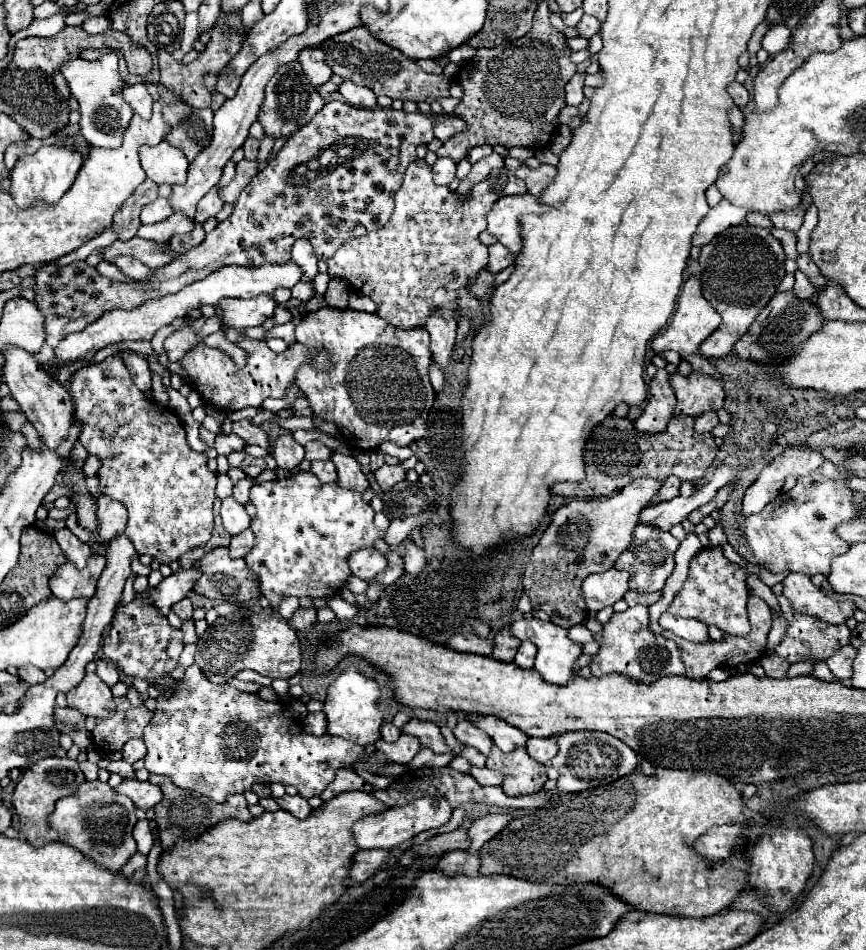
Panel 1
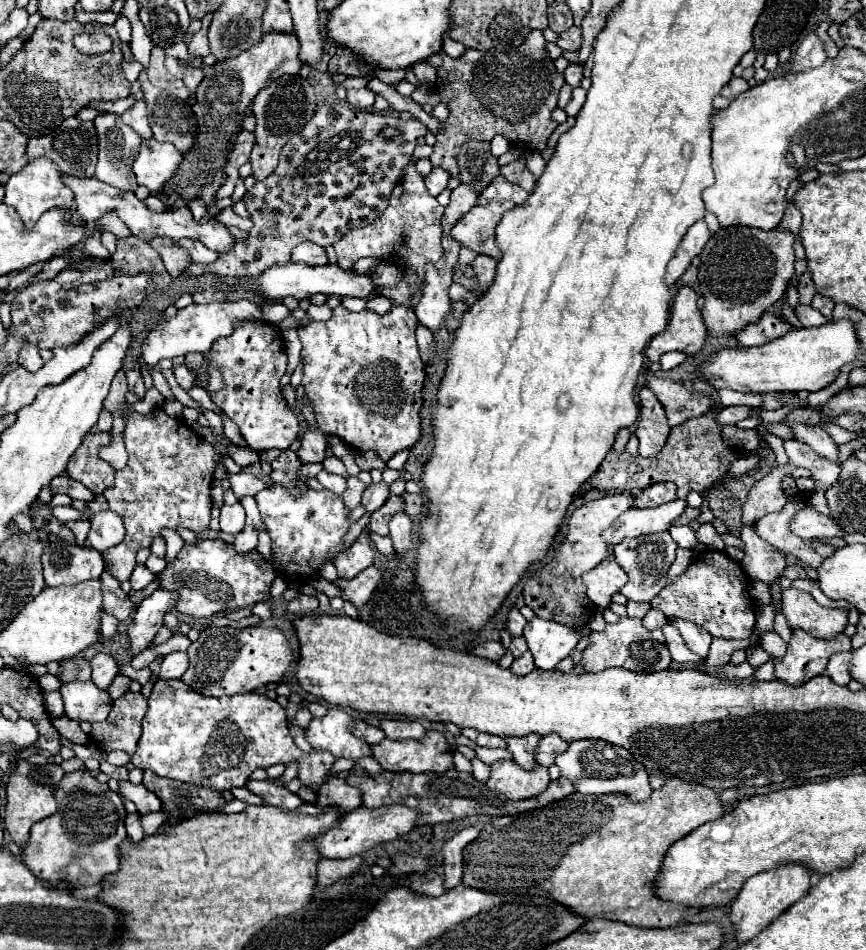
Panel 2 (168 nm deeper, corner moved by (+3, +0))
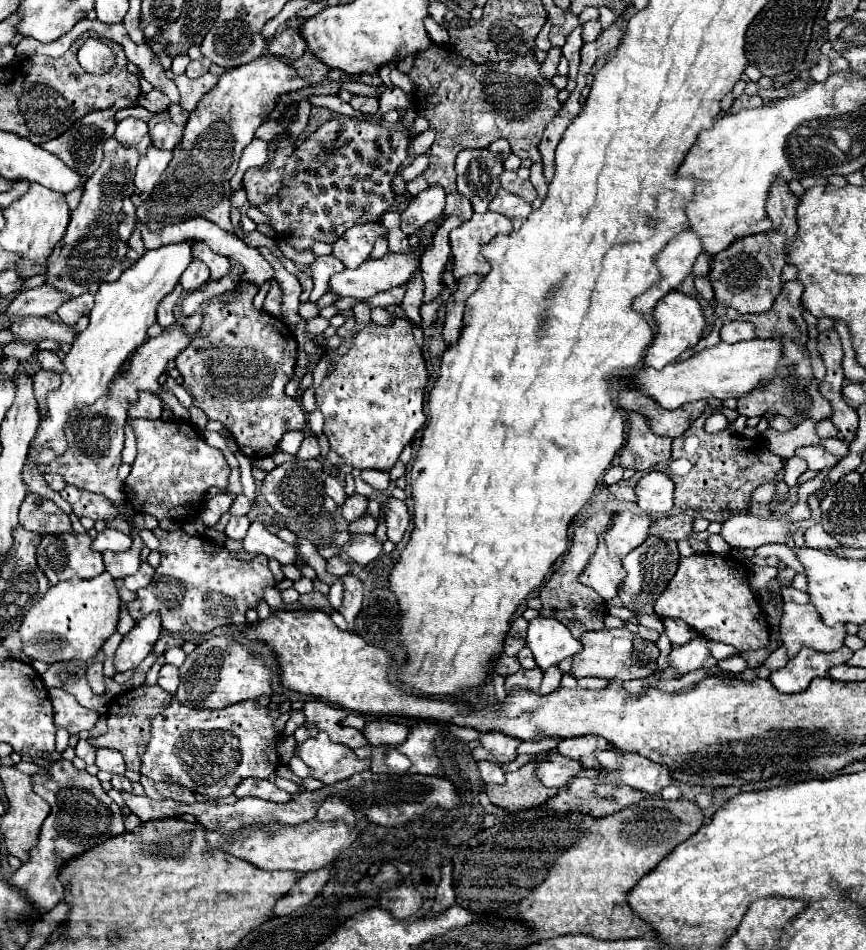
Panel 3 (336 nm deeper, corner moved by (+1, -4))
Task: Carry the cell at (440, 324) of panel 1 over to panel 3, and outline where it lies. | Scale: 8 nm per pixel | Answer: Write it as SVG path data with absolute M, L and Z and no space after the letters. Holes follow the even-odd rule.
M452 215L444 221L444 225L436 231L434 235L434 247L430 247L422 257L420 257L420 269L422 269L422 279L424 279L424 285L426 285L426 291L424 291L424 303L430 303L438 297L440 293L440 277L442 277L442 271L448 263L448 257L450 257L450 245L448 245L448 233L462 225L462 221Z

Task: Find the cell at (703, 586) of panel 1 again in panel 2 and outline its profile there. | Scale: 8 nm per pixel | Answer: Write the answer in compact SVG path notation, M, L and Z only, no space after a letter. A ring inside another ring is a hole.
M706 551L696 555L690 567L668 587L664 587L652 601L666 617L682 617L704 627L712 637L746 639L750 637L756 617L752 597L748 593L748 579L740 563L726 557L722 551Z

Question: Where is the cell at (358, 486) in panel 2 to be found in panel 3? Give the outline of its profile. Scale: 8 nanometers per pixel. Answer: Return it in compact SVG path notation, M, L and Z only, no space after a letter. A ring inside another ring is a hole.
M354 495L346 499L342 507L342 515L346 521L356 521L358 517L366 515L366 507L368 507L368 499L364 495Z

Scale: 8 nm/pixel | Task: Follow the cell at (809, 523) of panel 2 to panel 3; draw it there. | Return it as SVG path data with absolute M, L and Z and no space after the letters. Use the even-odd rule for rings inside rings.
M752 513L732 515L722 523L720 535L734 549L756 549L764 543L786 543L788 541L788 521L770 517L760 519Z

